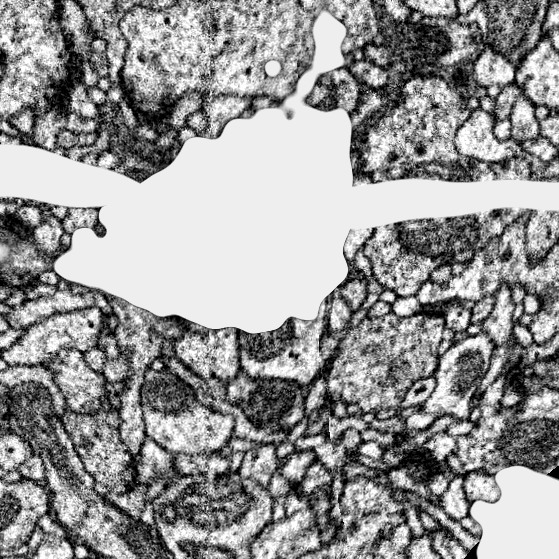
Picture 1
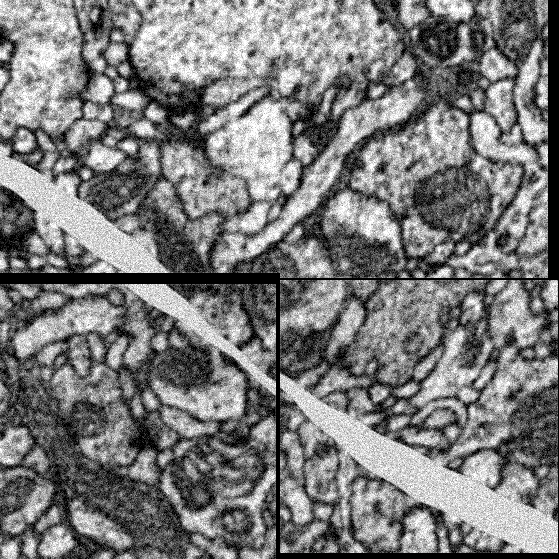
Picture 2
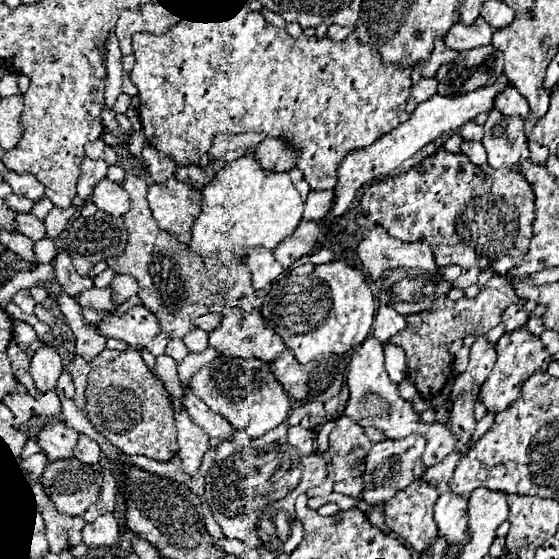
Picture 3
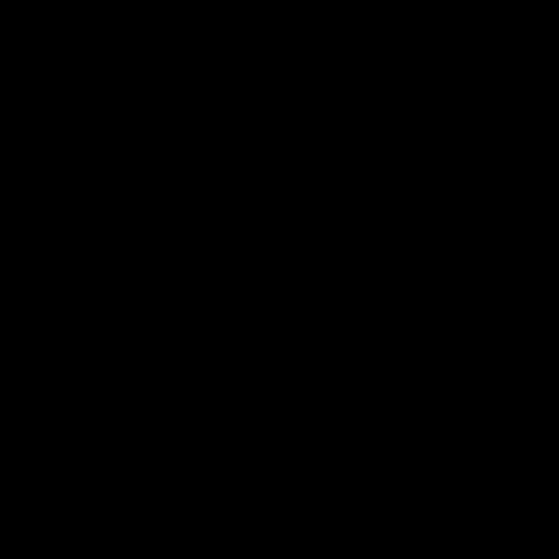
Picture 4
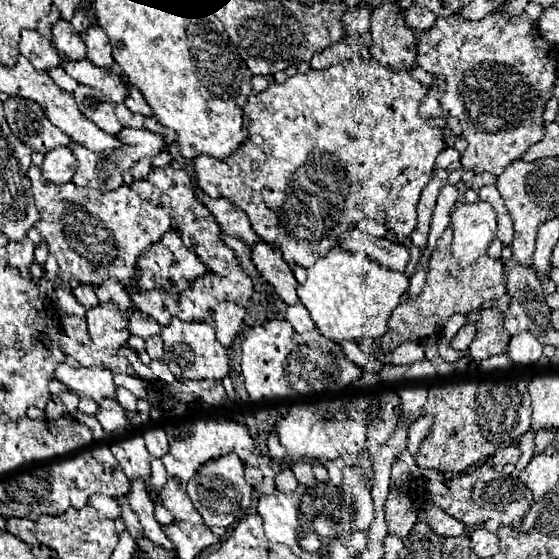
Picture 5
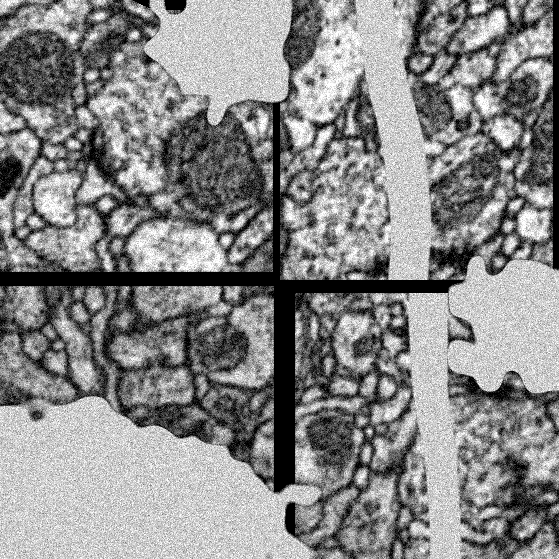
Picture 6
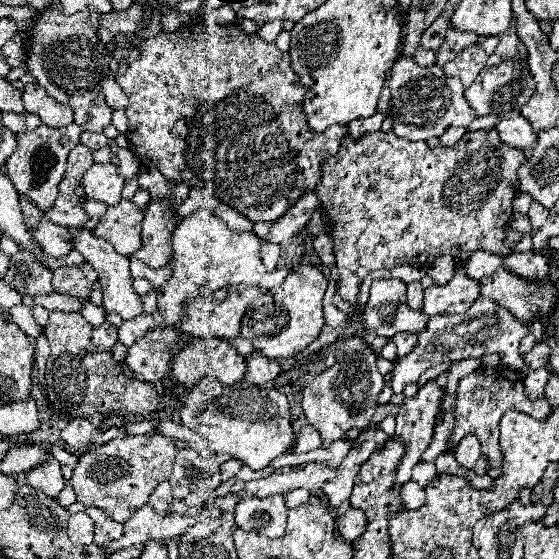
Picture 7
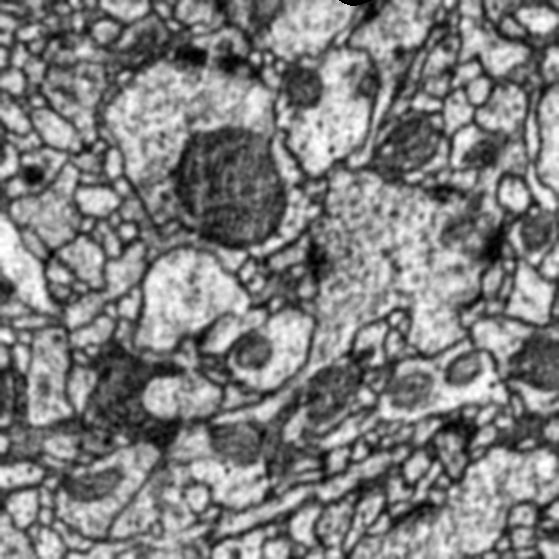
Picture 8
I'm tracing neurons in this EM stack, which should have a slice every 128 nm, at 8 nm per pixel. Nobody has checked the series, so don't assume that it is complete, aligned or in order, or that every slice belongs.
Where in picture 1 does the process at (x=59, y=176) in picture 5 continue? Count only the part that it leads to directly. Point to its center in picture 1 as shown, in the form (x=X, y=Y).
(x=491, y=68)

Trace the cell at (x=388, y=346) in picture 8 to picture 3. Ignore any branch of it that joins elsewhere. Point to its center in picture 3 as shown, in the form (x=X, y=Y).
(x=470, y=276)

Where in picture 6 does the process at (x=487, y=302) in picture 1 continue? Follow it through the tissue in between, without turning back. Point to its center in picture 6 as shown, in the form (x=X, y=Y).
(x=389, y=451)

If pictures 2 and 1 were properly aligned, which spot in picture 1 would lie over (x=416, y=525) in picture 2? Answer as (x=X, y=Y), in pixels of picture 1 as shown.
(x=415, y=518)

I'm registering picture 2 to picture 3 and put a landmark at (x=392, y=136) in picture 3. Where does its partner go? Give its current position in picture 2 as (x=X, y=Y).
(x=381, y=101)

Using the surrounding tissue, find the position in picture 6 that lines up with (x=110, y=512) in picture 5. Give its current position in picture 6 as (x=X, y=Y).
(x=414, y=537)

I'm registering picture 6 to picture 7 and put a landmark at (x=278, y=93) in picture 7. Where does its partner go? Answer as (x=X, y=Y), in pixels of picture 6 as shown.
(x=247, y=111)

